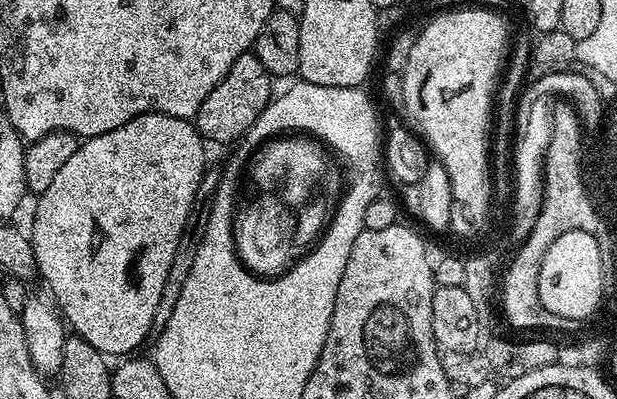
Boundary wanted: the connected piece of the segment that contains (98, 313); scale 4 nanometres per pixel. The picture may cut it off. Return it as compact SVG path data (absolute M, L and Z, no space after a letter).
M146 112L105 134L86 137L80 143L79 149L57 170L53 182L49 182L49 190L38 193L39 205L35 208L35 221L29 229L30 242L33 254L36 255L36 266L41 280L47 283L46 291L53 297L64 321L73 327L74 335L80 336L94 346L107 358L123 358L131 352L143 339L147 332L152 331L154 311L158 308L161 299L161 290L164 289L165 278L168 277L169 266L173 263L173 254L176 253L177 244L181 240L181 234L189 227L187 220L191 216L191 207L197 204L196 196L199 192L199 183L202 182L205 162L203 162L203 147L205 141L199 134L191 120L182 120L169 114L160 112Z

